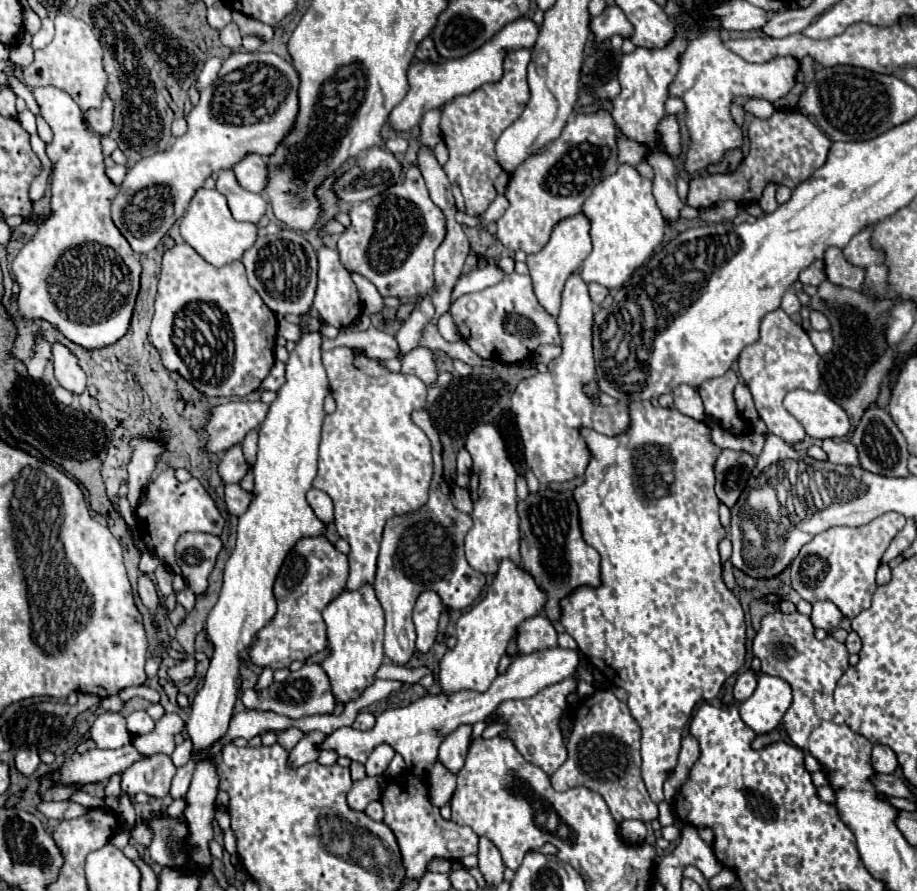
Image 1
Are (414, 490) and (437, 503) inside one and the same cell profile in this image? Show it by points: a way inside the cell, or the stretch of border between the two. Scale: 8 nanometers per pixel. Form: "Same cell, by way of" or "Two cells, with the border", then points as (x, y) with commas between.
Two cells, with the border (382, 534), (384, 526), (390, 518), (412, 513), (428, 501), (430, 484), (433, 478), (433, 448), (428, 438)

